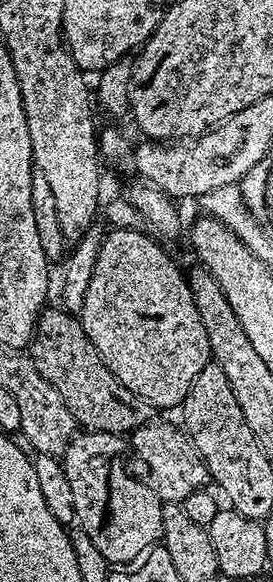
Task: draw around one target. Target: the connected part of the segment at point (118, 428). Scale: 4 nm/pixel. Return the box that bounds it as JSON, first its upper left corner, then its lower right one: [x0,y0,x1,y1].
[28,307,156,435]

